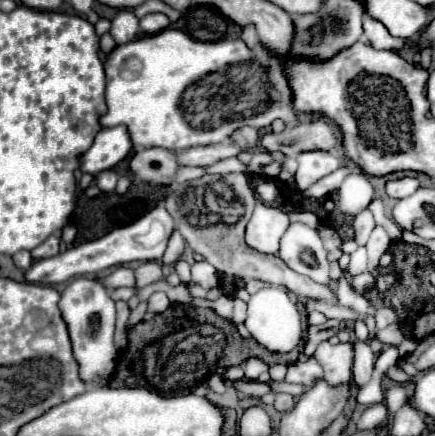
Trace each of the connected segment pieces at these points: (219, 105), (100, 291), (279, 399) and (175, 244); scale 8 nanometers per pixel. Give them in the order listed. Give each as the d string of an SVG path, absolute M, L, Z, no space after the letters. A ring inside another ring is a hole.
M164 29L112 49L104 69L108 111L100 115L100 125L126 125L134 149L156 145L182 151L230 139L228 133L246 121L256 129L268 129L278 117L286 125L296 121L282 61L268 55L262 45L250 51L242 39L202 43L178 29ZM224 63L234 65L224 67Z
M78 277L74 279L62 293L60 299L62 319L68 327L68 335L72 341L74 359L80 367L80 379L86 385L100 385L102 379L110 377L116 367L118 349L114 345L114 325L116 325L116 309L108 291L100 281Z
M278 393L278 395L276 395L276 401L274 401L276 411L286 413L286 411L290 411L294 405L296 405L296 397L292 397L292 395L288 395L288 393Z
M176 229L176 231L172 233L172 237L170 237L170 241L168 241L168 247L166 247L166 253L164 253L164 257L162 257L162 263L164 263L164 265L176 263L176 261L180 259L182 251L184 251L184 245L186 245L186 241L184 241L184 237L180 235L180 231Z

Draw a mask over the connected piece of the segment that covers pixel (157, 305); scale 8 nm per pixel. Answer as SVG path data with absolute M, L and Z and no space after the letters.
M162 291L152 293L152 297L148 299L148 311L152 311L152 313L162 313L168 309L168 305L170 305L170 301Z

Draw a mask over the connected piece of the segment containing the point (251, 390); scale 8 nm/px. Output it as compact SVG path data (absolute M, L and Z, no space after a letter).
M246 379L236 381L236 383L234 383L234 387L236 387L238 391L242 391L242 393L246 393L246 395L252 395L252 397L262 397L262 395L266 395L266 393L270 393L270 391L272 391L272 387L270 387L268 383L246 381Z

